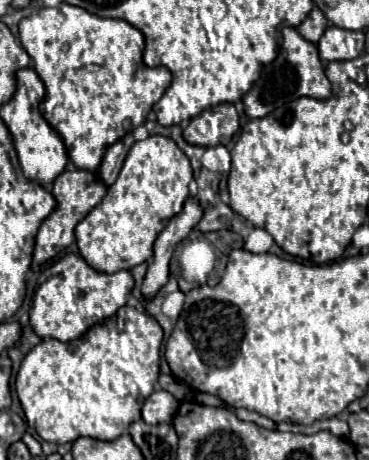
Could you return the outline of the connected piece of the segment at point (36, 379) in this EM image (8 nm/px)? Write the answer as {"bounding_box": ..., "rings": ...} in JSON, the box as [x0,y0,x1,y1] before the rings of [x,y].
{"bounding_box":[16,305,162,443],"rings":[[[124,305],[104,323],[92,325],[82,337],[62,343],[58,339],[40,341],[22,361],[16,377],[16,393],[22,403],[26,423],[36,435],[50,443],[72,443],[78,437],[114,441],[128,431],[130,423],[140,419],[144,399],[154,391],[160,375],[162,327],[146,311]]]}

